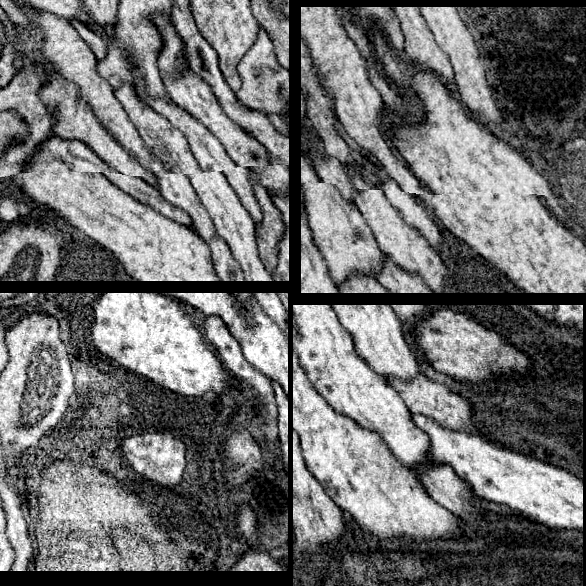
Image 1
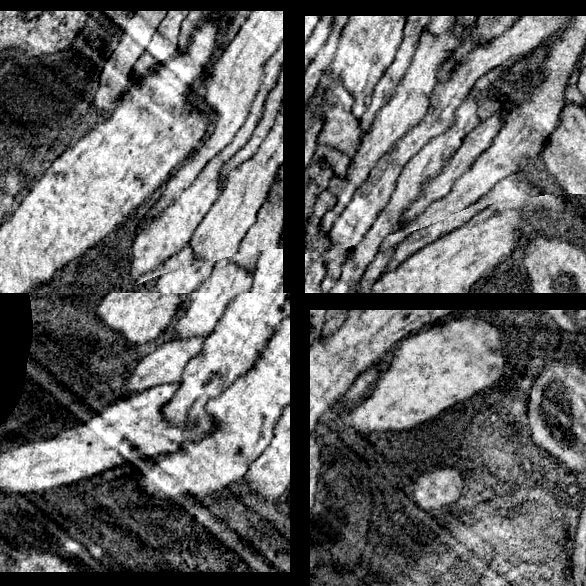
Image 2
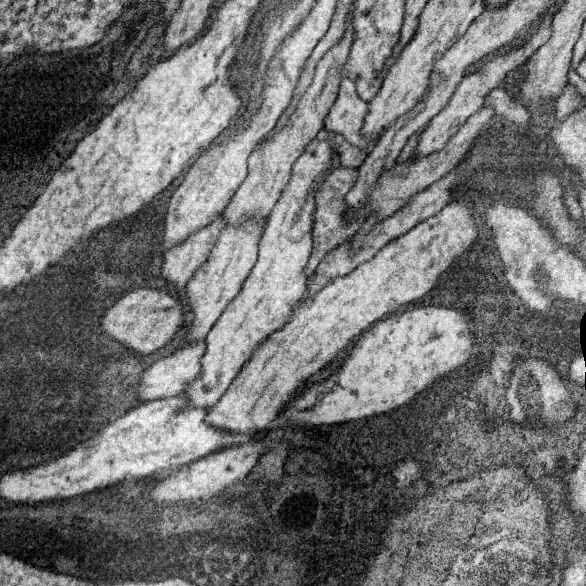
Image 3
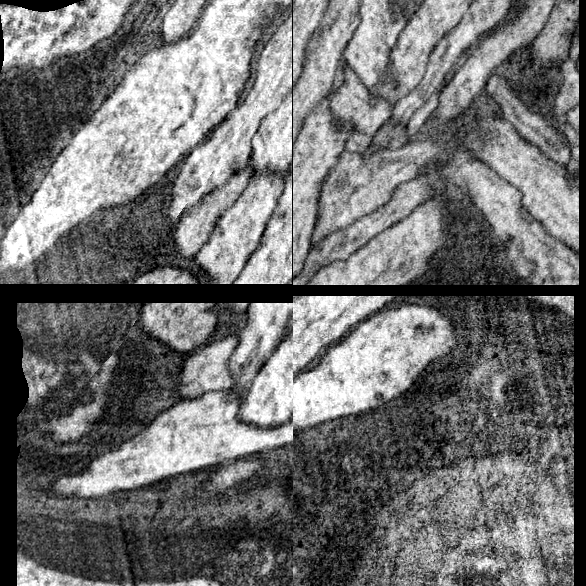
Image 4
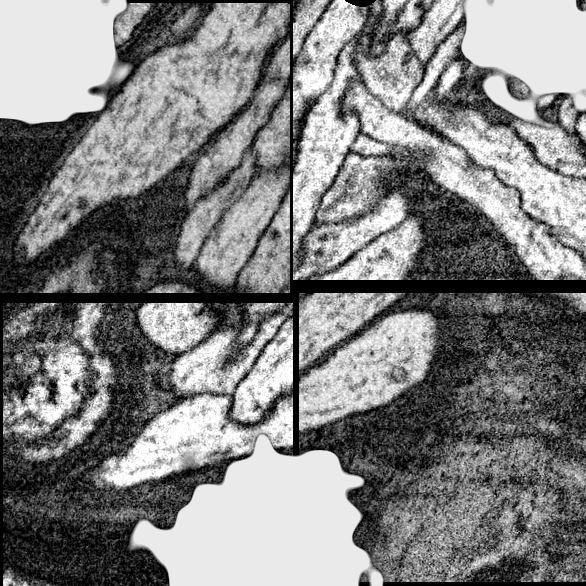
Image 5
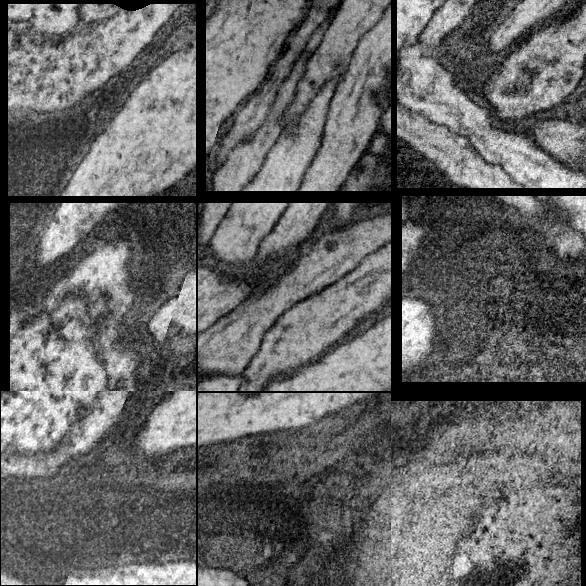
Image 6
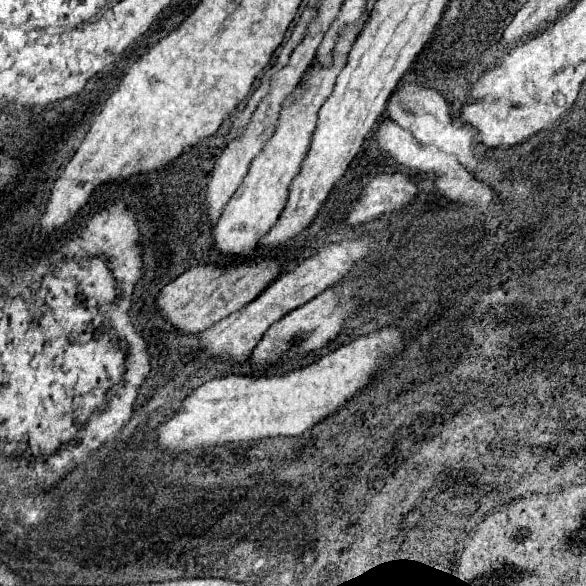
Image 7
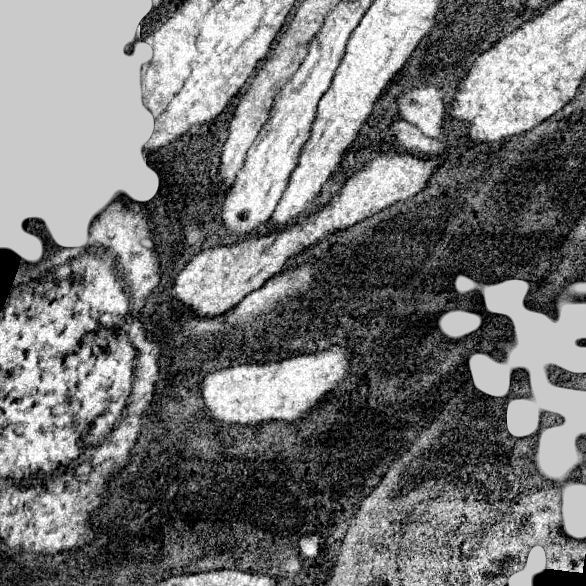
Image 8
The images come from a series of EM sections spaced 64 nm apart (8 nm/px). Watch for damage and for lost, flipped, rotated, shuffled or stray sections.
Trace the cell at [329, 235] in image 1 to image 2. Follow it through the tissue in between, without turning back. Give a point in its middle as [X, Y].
[217, 240]

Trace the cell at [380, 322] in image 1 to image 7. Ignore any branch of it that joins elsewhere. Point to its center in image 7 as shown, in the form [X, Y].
[256, 208]

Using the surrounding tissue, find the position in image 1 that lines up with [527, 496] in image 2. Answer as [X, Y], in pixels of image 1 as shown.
[71, 465]

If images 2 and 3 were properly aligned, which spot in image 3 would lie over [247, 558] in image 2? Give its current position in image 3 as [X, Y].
[239, 575]

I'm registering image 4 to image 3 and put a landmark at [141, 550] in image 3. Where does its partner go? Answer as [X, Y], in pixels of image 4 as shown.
[164, 552]

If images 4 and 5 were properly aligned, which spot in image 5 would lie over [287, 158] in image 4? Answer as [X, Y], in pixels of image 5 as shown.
[278, 178]

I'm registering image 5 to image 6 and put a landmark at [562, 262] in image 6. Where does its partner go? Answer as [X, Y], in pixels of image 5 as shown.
[547, 270]

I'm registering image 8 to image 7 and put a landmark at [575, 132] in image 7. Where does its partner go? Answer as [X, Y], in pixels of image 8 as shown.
[575, 122]

